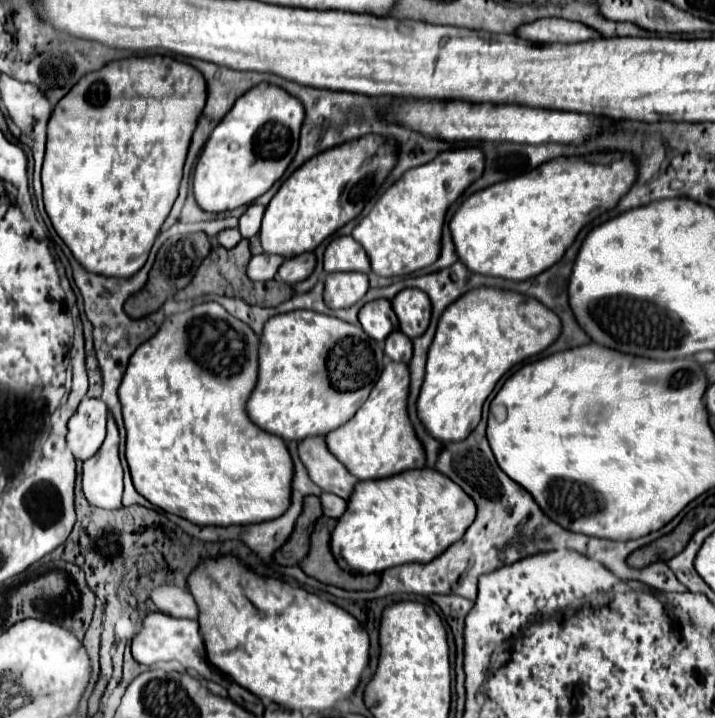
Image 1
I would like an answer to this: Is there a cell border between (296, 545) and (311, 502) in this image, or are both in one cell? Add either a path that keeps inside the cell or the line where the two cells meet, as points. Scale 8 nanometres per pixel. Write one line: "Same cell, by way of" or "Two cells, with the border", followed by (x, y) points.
Same cell, by way of (304, 524)

